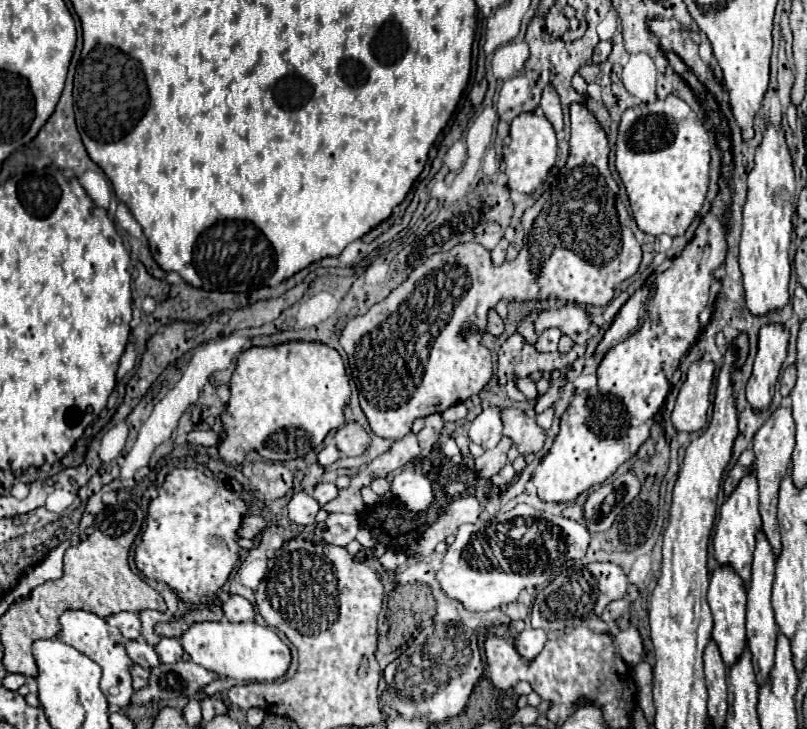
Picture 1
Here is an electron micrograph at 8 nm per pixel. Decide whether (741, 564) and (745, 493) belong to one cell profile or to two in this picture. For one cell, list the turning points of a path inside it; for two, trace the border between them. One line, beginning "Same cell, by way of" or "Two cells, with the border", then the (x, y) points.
Same cell, by way of (739, 554), (734, 542), (750, 512), (752, 496)

